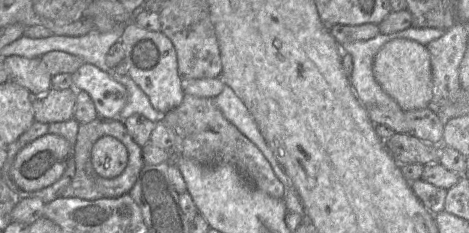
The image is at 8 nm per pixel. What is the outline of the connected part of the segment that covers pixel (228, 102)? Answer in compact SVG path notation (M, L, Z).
M225 84L223 91L214 98L214 103L222 111L226 119L261 150L286 190L293 187L290 178L284 172L262 136L255 119L233 89Z

